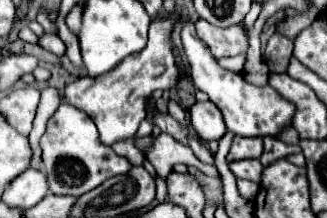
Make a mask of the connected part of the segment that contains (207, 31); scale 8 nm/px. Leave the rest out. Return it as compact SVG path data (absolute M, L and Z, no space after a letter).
M198 20L196 34L202 42L206 42L214 58L236 56L248 50L248 32L240 24L230 28L218 28L206 20Z

